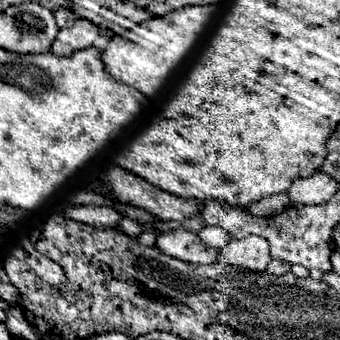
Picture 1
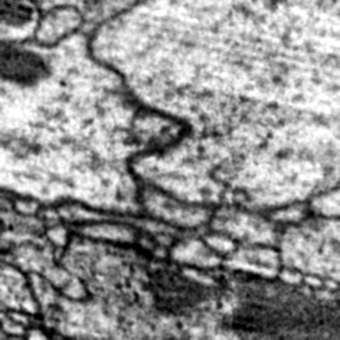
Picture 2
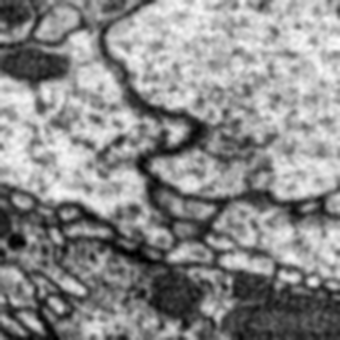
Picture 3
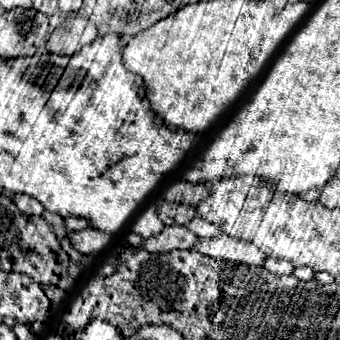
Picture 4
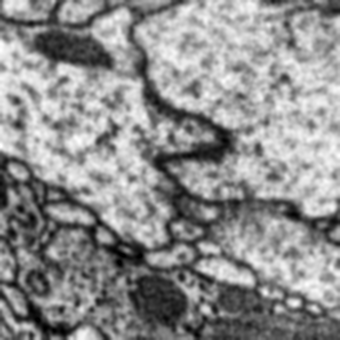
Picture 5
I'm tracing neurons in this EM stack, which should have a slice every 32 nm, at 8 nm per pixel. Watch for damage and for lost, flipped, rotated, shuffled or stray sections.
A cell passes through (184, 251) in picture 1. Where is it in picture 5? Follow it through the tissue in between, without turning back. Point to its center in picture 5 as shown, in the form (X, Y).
(177, 254)

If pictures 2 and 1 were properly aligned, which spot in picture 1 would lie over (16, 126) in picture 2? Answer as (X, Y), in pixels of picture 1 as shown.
(38, 142)

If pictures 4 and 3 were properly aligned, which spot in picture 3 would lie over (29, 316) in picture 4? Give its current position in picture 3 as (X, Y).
(14, 303)

